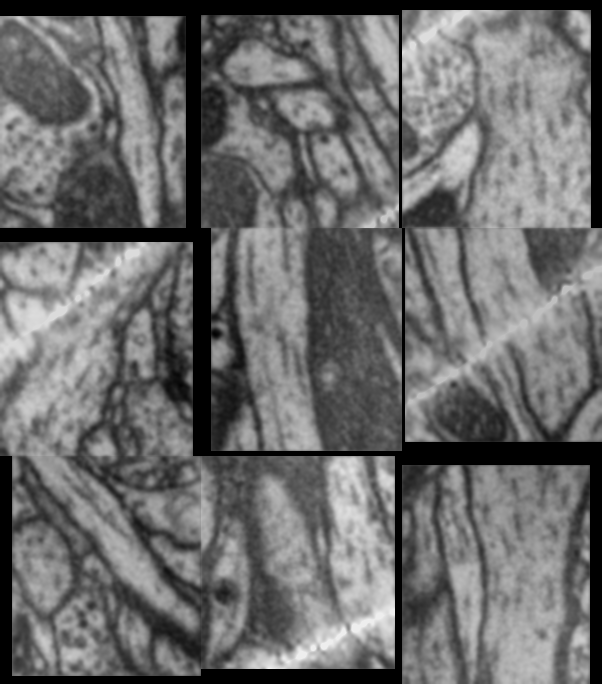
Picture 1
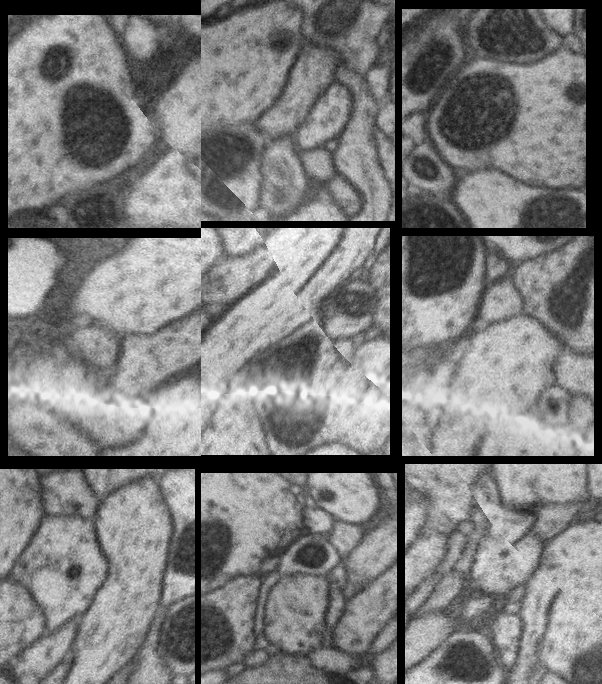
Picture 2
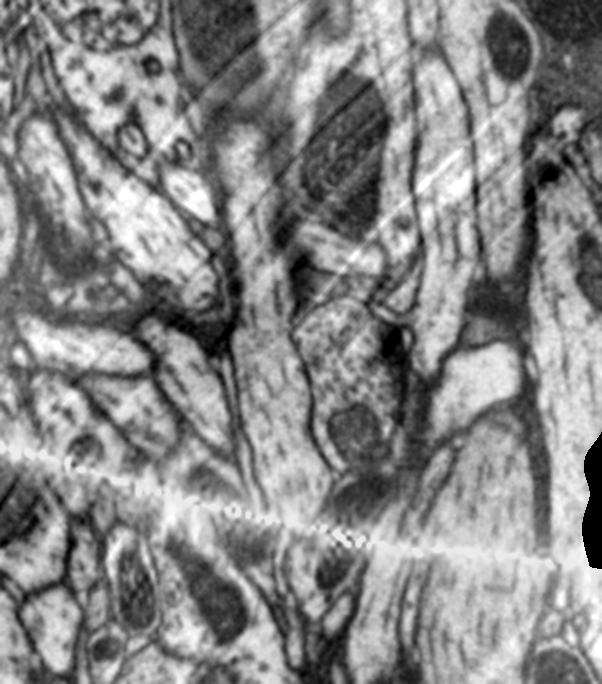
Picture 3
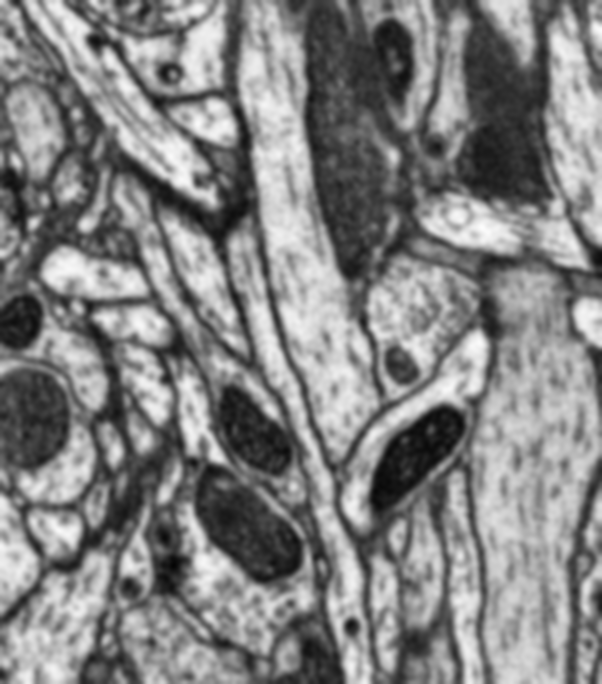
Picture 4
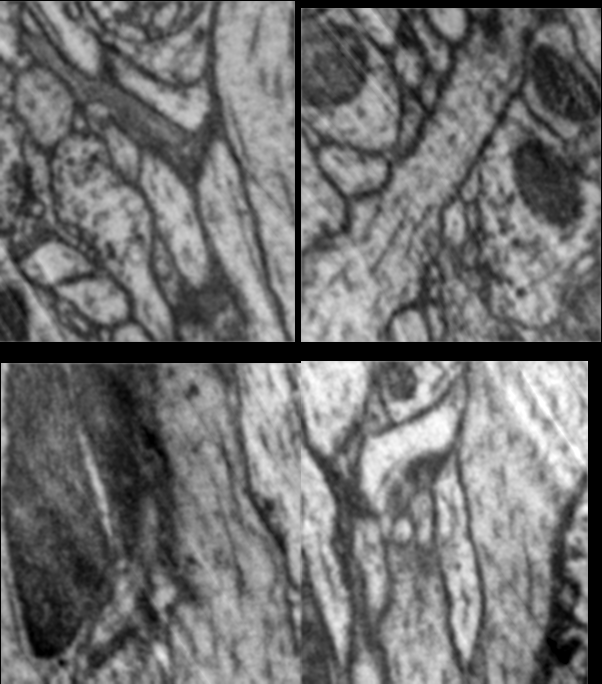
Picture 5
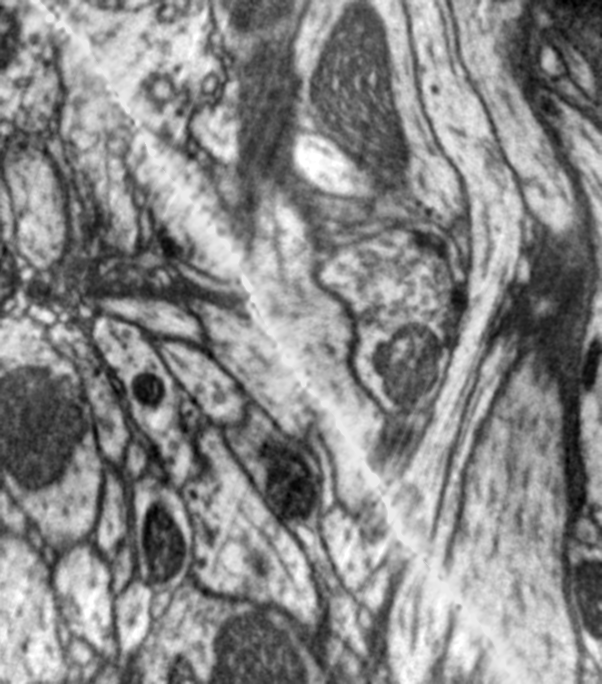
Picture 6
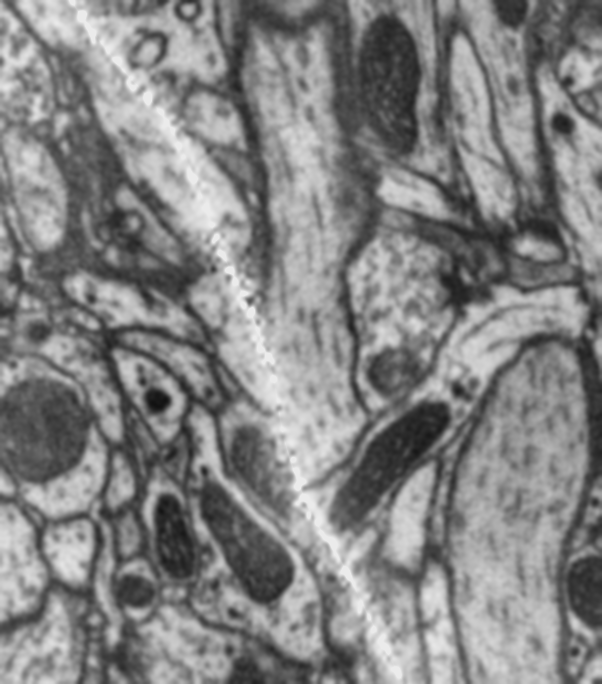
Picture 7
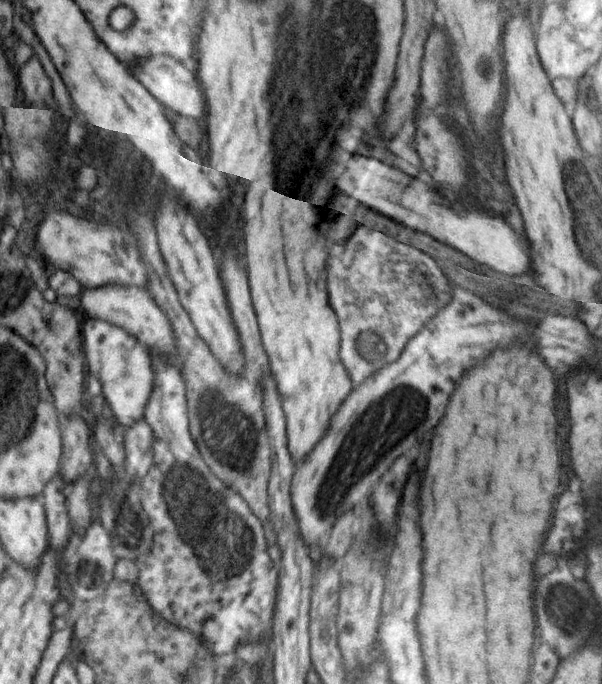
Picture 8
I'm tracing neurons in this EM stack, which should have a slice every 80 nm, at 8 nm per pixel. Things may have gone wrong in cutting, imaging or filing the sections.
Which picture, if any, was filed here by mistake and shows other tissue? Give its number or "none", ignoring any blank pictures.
2

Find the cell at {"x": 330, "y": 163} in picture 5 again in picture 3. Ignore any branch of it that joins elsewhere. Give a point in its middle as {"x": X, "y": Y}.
{"x": 55, "y": 619}

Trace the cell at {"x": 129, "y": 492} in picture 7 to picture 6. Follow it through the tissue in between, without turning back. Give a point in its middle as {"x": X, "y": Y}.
{"x": 114, "y": 528}

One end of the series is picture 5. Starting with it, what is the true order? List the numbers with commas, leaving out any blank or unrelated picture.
5, 1, 4, 8, 7, 3, 6

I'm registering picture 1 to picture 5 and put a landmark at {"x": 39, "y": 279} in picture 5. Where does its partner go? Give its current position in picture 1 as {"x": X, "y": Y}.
{"x": 234, "y": 82}

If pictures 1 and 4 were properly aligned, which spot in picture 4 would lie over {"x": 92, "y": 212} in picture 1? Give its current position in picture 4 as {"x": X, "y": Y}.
{"x": 299, "y": 658}

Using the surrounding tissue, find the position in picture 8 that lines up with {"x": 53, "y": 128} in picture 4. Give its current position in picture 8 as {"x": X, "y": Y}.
{"x": 5, "y": 65}

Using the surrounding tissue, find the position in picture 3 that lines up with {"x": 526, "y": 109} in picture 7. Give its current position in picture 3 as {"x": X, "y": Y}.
{"x": 514, "y": 159}

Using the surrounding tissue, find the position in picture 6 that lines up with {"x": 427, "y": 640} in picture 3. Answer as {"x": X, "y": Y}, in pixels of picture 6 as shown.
{"x": 464, "y": 578}

